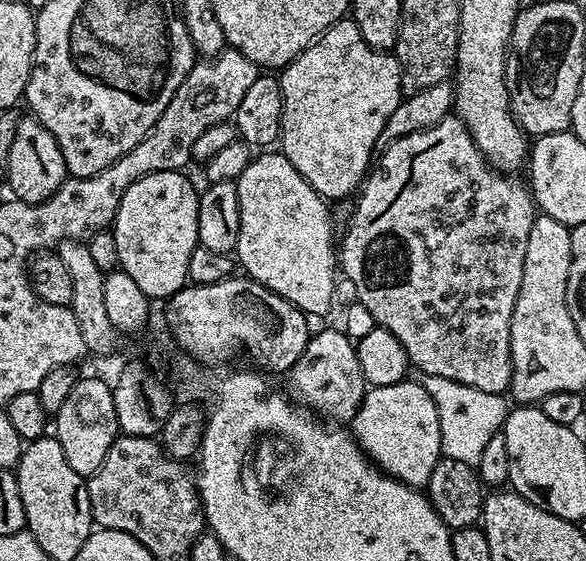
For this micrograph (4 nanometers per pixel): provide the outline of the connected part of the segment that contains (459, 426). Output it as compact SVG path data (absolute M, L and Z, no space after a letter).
M416 368L409 370L408 377L420 387L424 387L424 391L428 391L434 401L442 432L442 456L477 467L488 439L499 433L506 422L507 398L500 393L480 391L476 387L456 383L456 379L440 379L440 375L428 375Z

